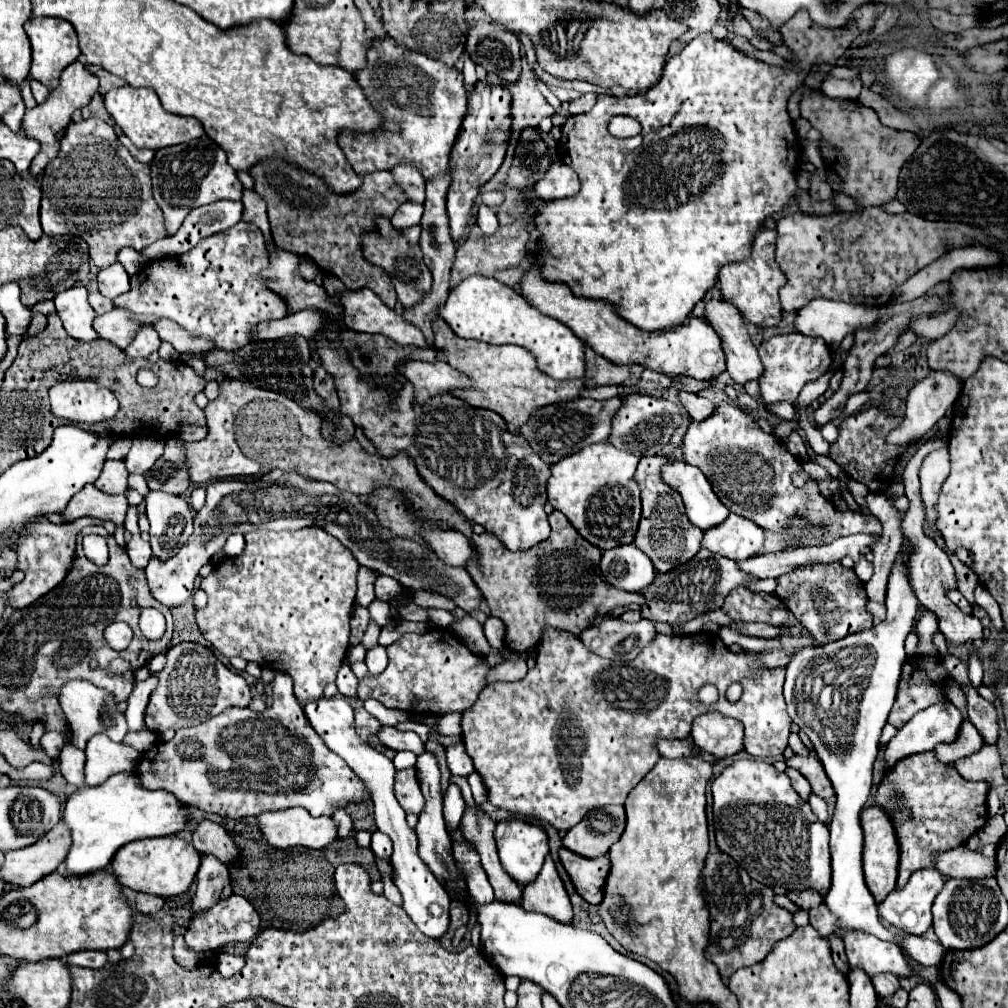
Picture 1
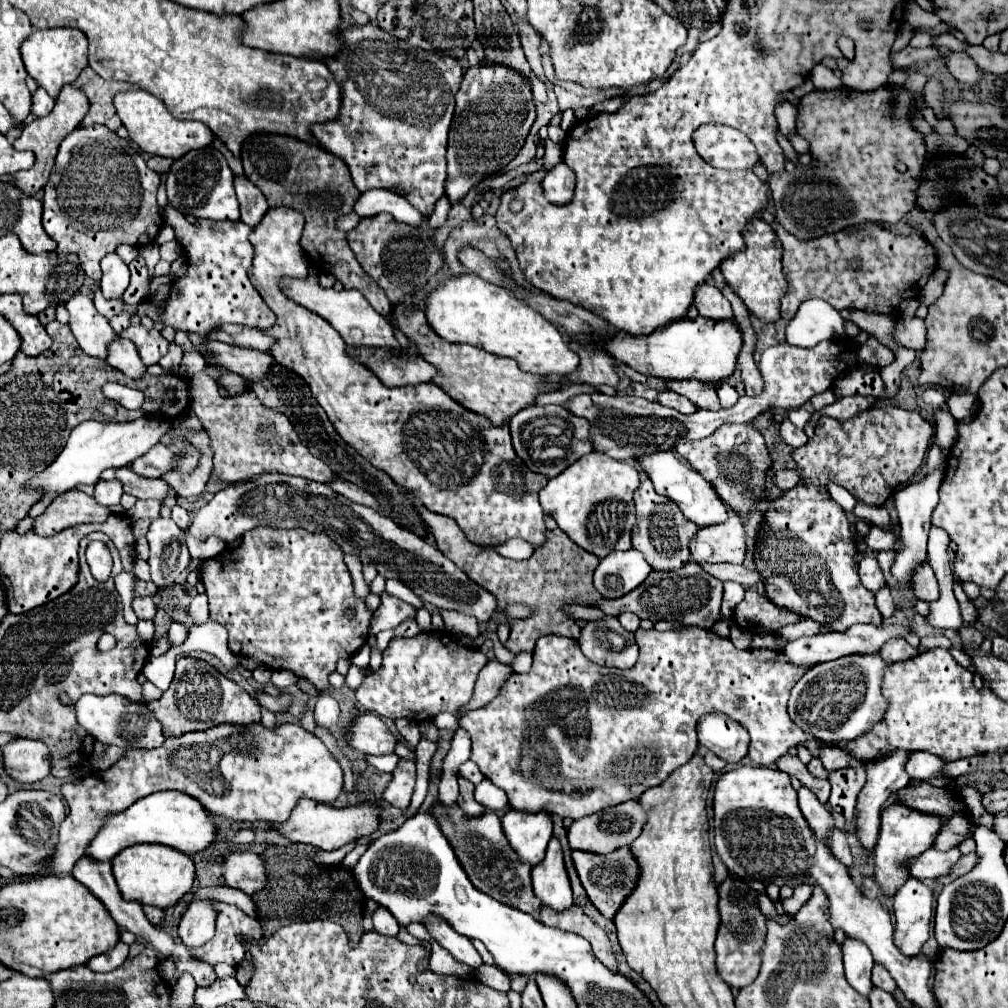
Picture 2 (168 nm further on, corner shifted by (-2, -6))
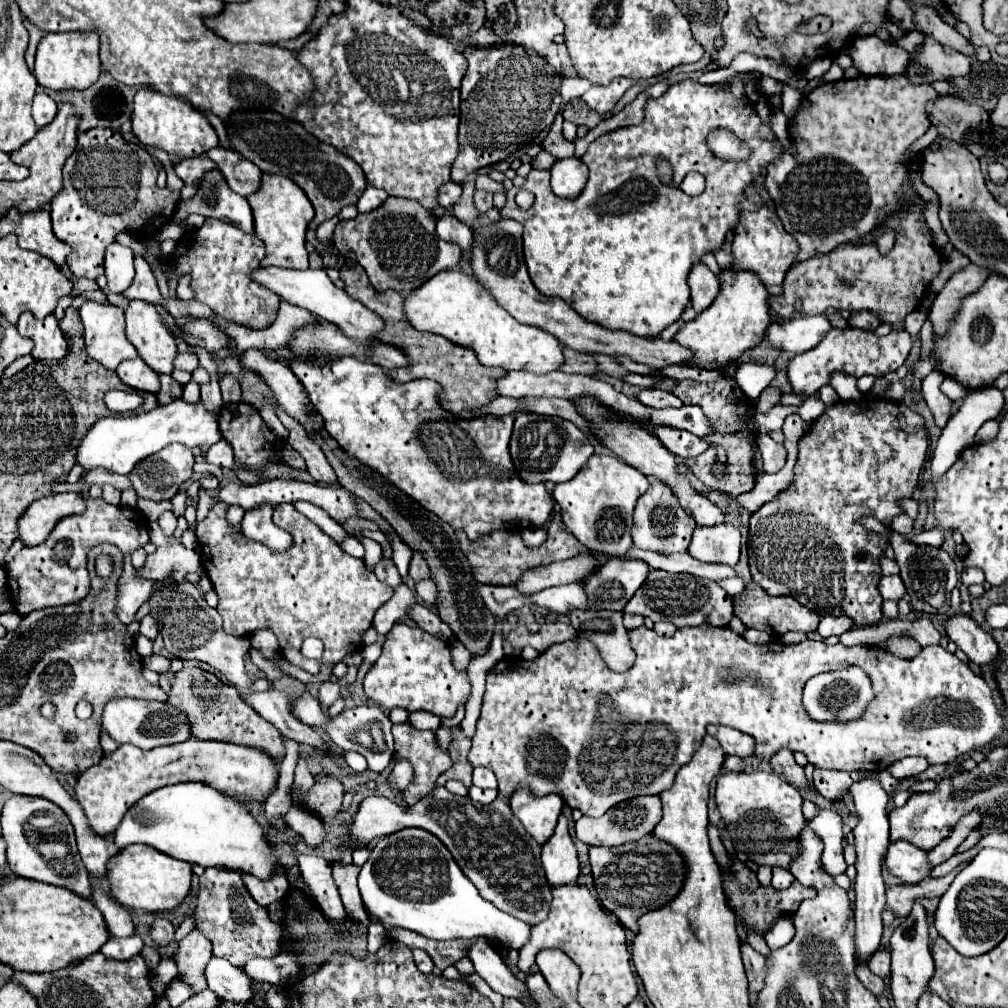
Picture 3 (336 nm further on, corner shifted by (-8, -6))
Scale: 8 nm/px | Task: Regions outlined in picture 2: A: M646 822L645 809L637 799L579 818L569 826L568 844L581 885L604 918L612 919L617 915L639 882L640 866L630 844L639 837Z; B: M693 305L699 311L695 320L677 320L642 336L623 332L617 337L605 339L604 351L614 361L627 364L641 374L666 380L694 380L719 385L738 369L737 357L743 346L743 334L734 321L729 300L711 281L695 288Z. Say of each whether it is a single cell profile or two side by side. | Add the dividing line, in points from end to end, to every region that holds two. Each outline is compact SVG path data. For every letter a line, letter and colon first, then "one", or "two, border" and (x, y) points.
A: two, border (629, 845), (623, 845), (608, 853), (592, 853), (580, 849), (572, 850)
B: two, border (699, 315), (718, 320), (733, 319)

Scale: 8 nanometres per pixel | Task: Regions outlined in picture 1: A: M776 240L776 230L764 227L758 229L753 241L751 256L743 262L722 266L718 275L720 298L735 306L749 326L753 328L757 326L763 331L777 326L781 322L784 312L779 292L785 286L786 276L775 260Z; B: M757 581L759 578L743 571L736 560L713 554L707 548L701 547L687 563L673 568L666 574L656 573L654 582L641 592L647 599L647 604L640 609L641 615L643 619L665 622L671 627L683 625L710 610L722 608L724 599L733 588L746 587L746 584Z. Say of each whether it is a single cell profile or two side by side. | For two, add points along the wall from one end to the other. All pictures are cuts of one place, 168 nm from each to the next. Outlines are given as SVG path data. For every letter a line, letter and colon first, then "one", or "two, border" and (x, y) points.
A: one
B: one

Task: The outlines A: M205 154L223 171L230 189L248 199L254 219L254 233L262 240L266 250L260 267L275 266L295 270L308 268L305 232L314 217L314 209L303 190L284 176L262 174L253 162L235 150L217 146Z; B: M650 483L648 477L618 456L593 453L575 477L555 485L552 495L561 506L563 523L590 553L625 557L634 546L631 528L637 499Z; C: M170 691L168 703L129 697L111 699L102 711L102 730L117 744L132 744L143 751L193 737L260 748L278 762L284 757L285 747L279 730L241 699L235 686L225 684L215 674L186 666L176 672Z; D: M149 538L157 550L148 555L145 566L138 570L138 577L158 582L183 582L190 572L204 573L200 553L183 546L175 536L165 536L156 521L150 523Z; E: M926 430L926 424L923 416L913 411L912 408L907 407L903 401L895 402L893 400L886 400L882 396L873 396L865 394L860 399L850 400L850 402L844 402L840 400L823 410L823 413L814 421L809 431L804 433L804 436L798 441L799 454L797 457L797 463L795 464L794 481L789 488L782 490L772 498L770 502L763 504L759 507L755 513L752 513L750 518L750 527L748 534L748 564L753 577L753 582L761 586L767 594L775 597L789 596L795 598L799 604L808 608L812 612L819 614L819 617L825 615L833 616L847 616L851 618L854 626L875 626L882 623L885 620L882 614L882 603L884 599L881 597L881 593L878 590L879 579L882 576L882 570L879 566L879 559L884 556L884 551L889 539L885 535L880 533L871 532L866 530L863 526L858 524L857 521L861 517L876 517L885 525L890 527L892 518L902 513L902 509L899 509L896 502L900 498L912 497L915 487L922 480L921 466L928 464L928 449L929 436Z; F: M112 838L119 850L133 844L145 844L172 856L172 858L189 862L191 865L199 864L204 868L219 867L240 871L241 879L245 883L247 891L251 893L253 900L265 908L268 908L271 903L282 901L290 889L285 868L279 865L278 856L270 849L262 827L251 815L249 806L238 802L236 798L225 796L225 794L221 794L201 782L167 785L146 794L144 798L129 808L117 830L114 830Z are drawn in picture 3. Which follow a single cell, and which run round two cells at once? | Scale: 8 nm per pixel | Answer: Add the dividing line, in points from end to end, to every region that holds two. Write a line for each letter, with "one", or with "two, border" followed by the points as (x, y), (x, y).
A: two, border (262, 174), (260, 187), (247, 198)
B: one
C: two, border (167, 703), (174, 706), (184, 716), (192, 736)
D: one
E: one
F: two, border (278, 864), (272, 874), (266, 878), (257, 877), (244, 871), (241, 872)

